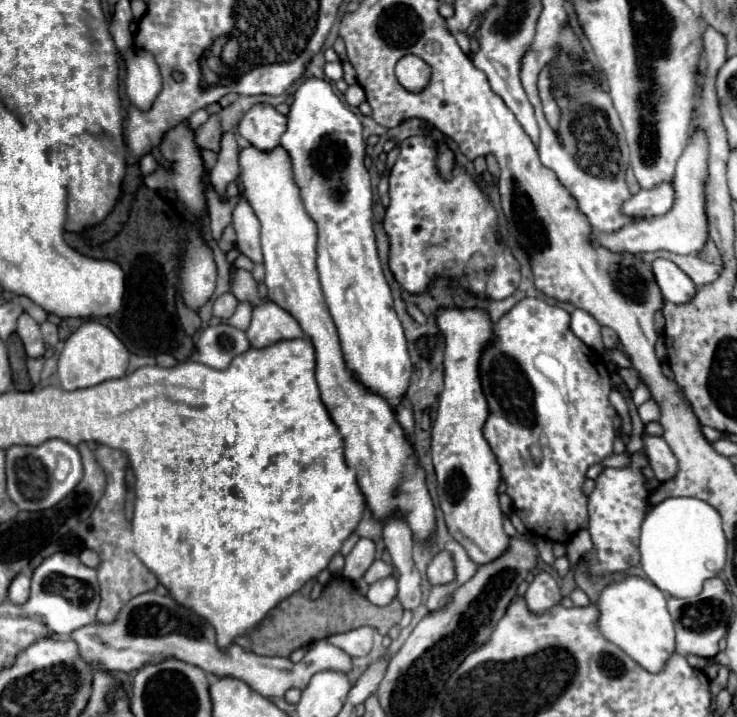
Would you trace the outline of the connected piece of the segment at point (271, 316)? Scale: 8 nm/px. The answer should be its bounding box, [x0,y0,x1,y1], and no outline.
[246,301,306,349]

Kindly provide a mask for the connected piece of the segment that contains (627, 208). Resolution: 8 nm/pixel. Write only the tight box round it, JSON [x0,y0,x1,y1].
[622,183,674,217]

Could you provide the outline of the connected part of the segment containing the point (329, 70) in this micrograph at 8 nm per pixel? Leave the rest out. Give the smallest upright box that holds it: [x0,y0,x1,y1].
[324,61,344,82]

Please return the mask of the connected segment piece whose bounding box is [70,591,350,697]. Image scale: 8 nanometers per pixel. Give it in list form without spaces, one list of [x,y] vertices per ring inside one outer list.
[[[154,591],[142,593],[130,599],[114,623],[98,625],[92,623],[88,627],[80,627],[80,631],[72,631],[70,635],[76,639],[80,647],[80,655],[90,665],[102,663],[106,671],[136,671],[148,663],[162,663],[166,659],[180,659],[190,665],[204,669],[216,677],[236,677],[246,681],[254,691],[264,697],[284,697],[290,687],[304,689],[310,677],[318,671],[332,669],[332,671],[350,671],[350,655],[340,647],[328,643],[326,639],[314,641],[308,653],[300,663],[292,663],[284,657],[260,657],[256,653],[248,653],[238,645],[232,645],[226,653],[216,647],[212,625],[180,607],[172,597],[158,595]]]

